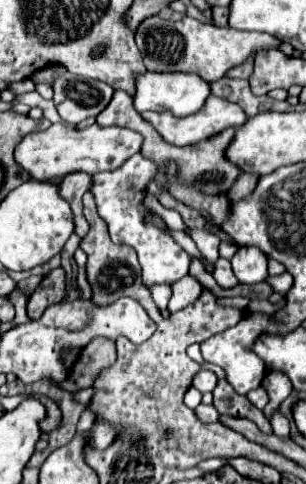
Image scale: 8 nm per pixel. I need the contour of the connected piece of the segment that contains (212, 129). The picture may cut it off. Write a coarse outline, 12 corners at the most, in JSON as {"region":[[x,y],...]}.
{"region":[[211,95],[201,113],[143,113],[177,147],[195,145],[249,117]]}

